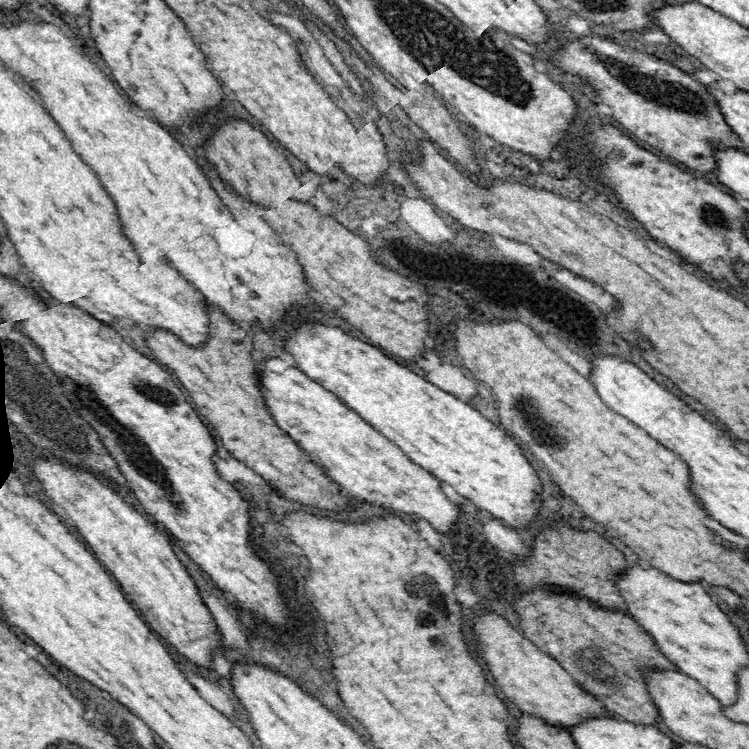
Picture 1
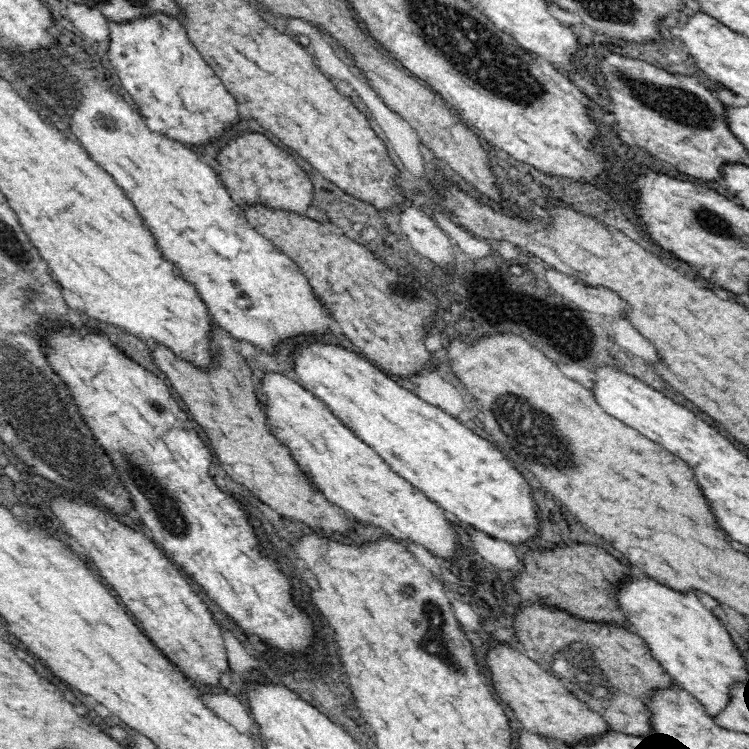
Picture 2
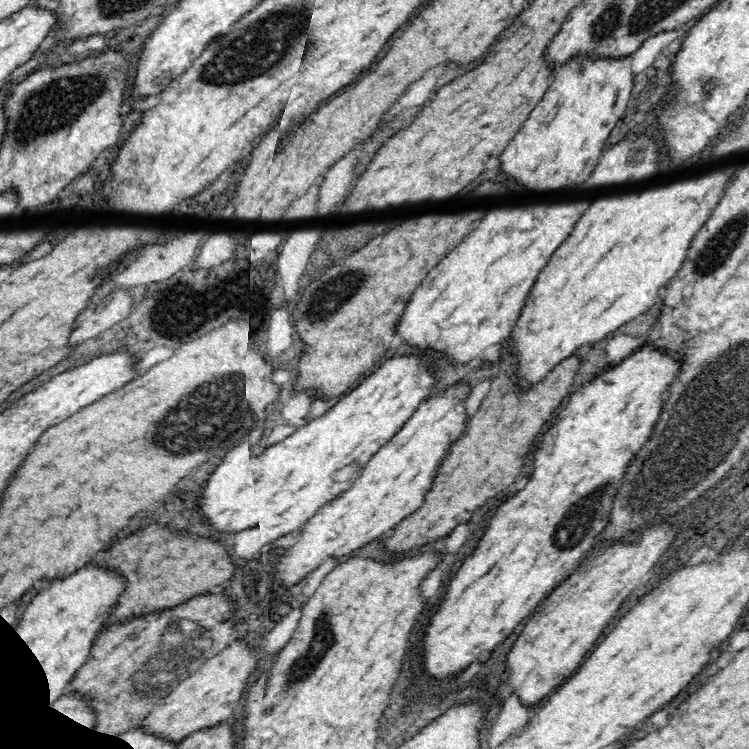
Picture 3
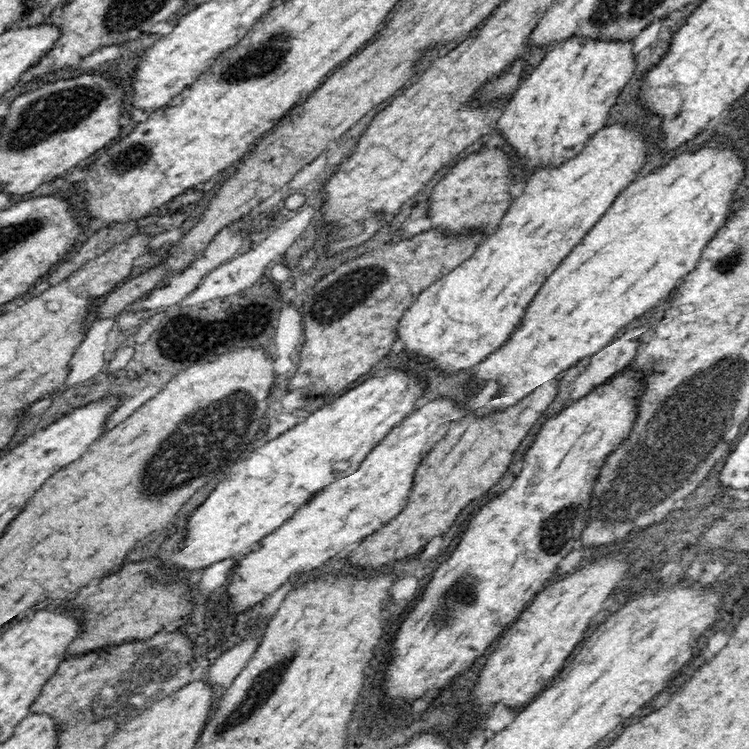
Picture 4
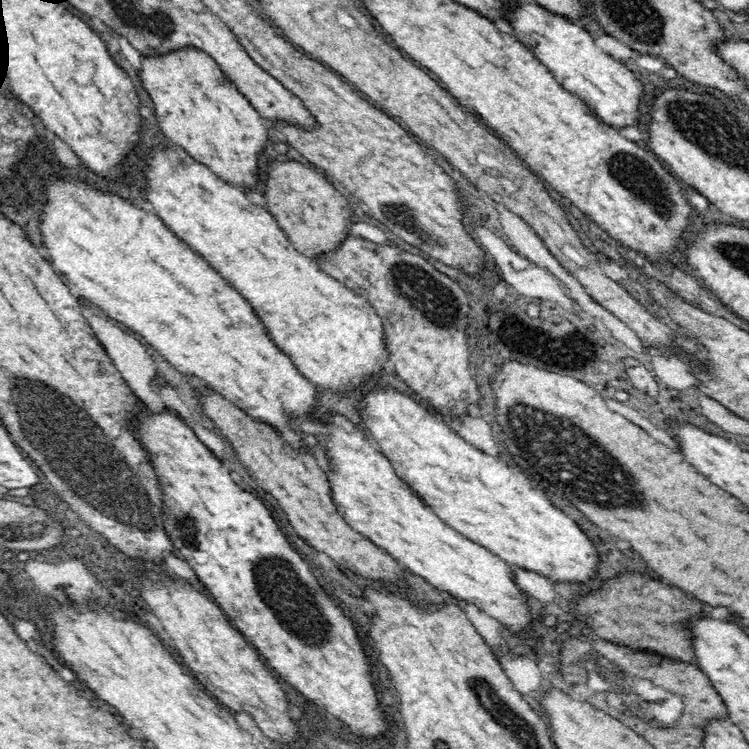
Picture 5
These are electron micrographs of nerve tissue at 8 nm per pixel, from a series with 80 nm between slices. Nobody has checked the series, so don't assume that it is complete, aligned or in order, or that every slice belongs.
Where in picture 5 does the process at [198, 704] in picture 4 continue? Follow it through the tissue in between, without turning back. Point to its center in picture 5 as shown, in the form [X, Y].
[584, 737]

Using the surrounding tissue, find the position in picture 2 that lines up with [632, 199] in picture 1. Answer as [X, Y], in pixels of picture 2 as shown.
[623, 200]

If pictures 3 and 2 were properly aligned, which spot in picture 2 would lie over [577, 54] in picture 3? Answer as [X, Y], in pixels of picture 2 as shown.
[173, 26]

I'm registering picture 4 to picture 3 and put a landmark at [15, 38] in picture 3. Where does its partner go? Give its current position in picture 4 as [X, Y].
[30, 48]

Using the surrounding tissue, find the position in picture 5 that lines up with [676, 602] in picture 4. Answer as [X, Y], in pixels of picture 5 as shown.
[62, 593]

